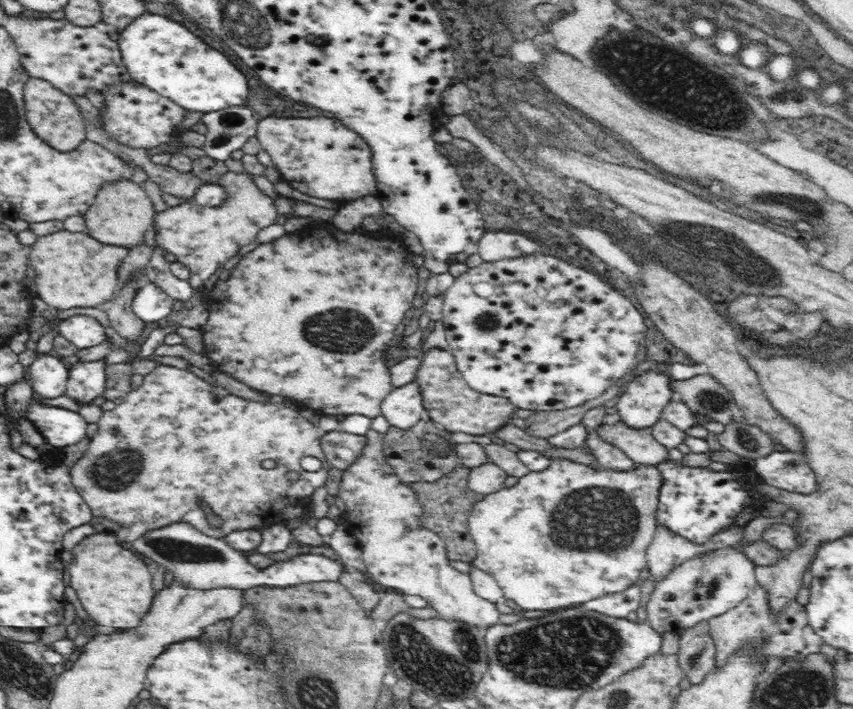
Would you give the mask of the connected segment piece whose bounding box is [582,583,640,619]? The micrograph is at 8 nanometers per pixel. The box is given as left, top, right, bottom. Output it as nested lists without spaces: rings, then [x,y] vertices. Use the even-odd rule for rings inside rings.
[[[630,585],[625,591],[604,595],[582,604],[586,610],[602,613],[610,617],[625,619],[630,612],[640,608],[640,586]]]

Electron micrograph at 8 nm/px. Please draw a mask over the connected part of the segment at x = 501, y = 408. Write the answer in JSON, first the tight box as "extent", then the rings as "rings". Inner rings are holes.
{"extent":[414,348,515,436],"rings":[[[432,348],[420,357],[421,363],[415,373],[414,381],[420,387],[422,394],[423,406],[430,413],[431,420],[440,424],[444,431],[462,432],[473,436],[492,436],[493,432],[498,432],[506,424],[510,424],[511,419],[515,418],[514,409],[506,398],[483,395],[470,388],[470,385],[462,378],[460,371],[457,369],[454,355],[448,350]]]}

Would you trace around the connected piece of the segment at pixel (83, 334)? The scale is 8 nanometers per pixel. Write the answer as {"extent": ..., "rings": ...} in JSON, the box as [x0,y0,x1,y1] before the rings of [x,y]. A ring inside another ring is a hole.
{"extent":[59,315,108,349],"rings":[[[74,315],[59,322],[59,334],[78,349],[102,344],[108,337],[104,327],[93,317]]]}

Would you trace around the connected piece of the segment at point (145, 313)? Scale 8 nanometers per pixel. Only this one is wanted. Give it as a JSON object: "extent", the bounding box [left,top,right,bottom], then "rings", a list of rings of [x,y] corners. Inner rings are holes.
{"extent":[132,281,174,323],"rings":[[[145,281],[132,298],[132,310],[145,323],[158,322],[172,312],[174,303],[160,287]]]}

